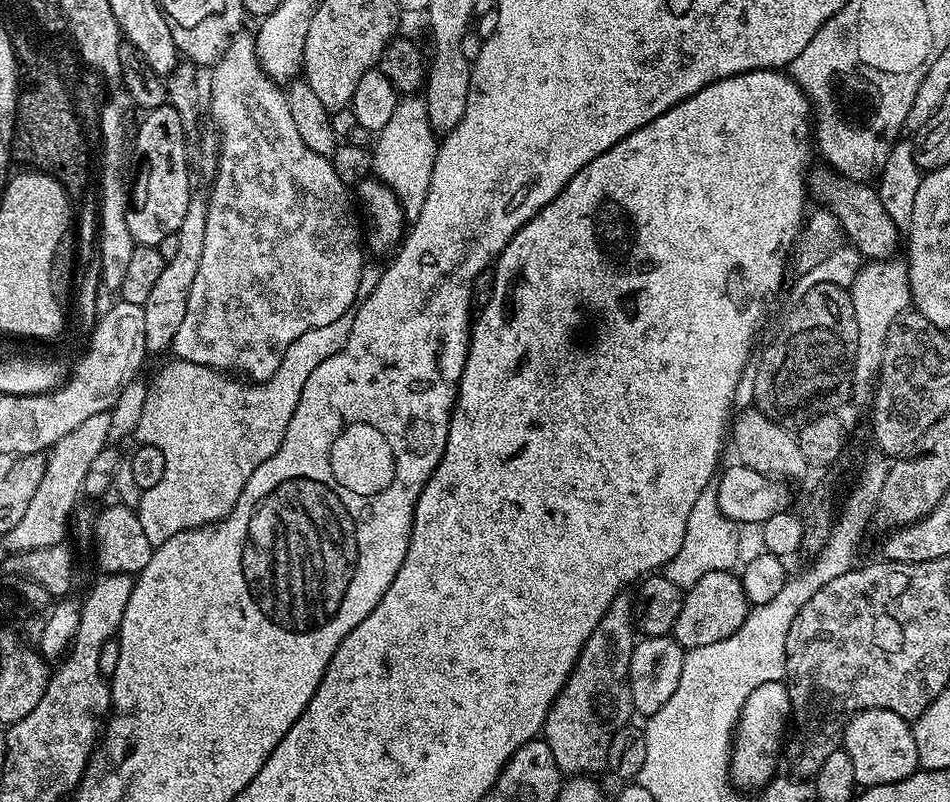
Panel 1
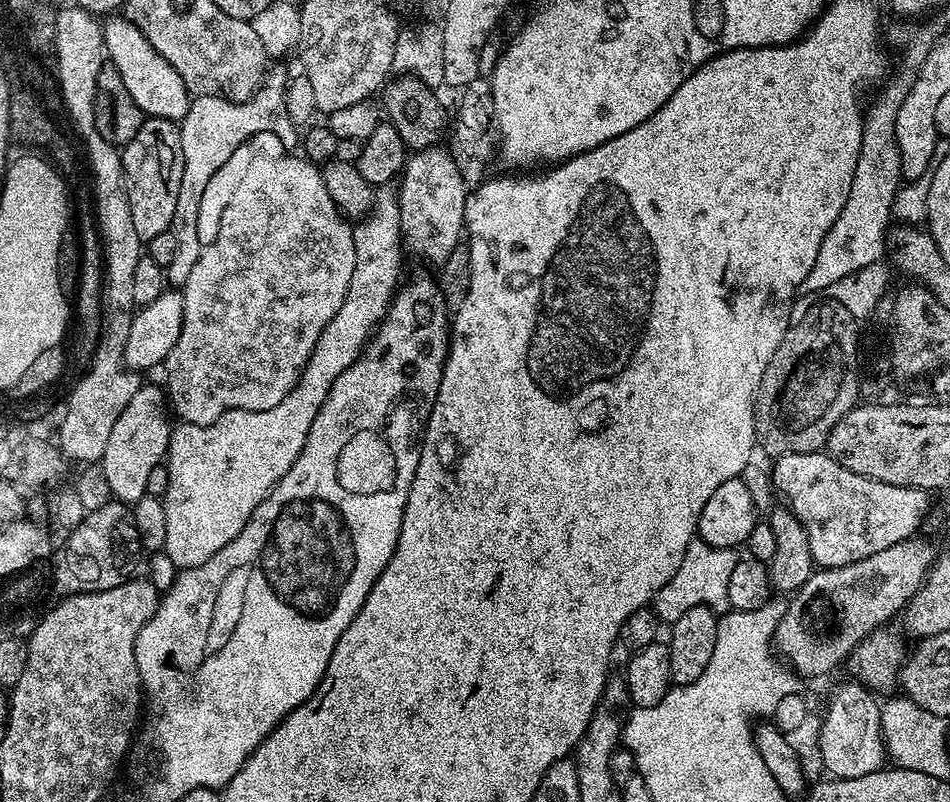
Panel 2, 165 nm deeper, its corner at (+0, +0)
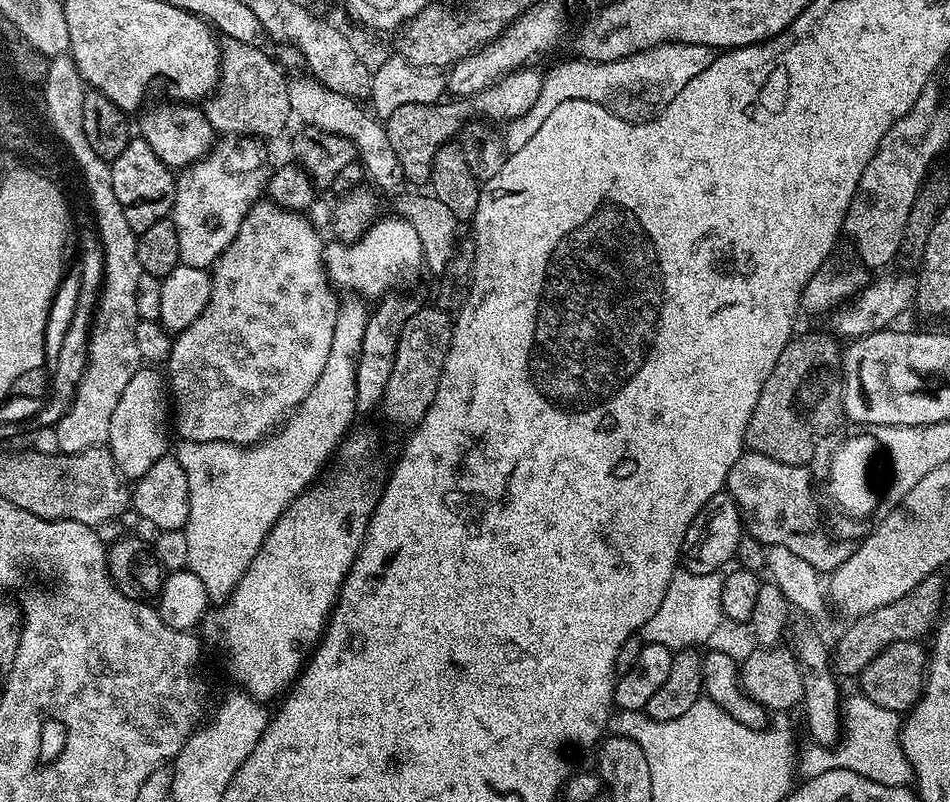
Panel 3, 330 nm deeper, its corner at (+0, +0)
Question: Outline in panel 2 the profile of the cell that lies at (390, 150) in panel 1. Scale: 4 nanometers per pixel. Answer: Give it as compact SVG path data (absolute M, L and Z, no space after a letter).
M391 187L375 189L372 211L360 217L352 229L352 237L354 274L350 277L350 290L342 298L342 310L322 330L290 394L265 412L230 410L213 424L198 426L180 422L171 429L166 455L169 484L162 497L166 512L163 551L176 569L202 566L226 542L238 538L250 514L254 514L266 494L294 466L298 454L302 454L310 425L318 418L318 410L322 410L334 378L342 370L350 370L388 313L401 279L400 263L406 260L400 239L400 202Z

